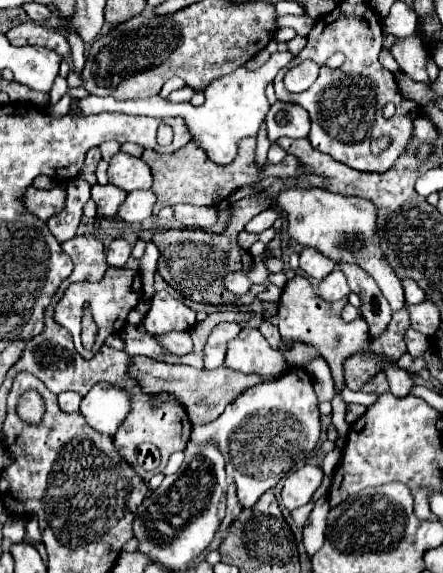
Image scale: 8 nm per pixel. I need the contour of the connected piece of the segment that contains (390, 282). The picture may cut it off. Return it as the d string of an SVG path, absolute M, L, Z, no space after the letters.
M321 187L311 189L281 189L275 199L277 211L287 217L287 231L293 241L303 247L313 247L337 265L355 263L375 279L381 293L389 301L393 311L405 307L405 295L399 277L389 267L387 257L381 251L381 243L377 239L377 207L365 197L345 197L339 193L331 193Z

